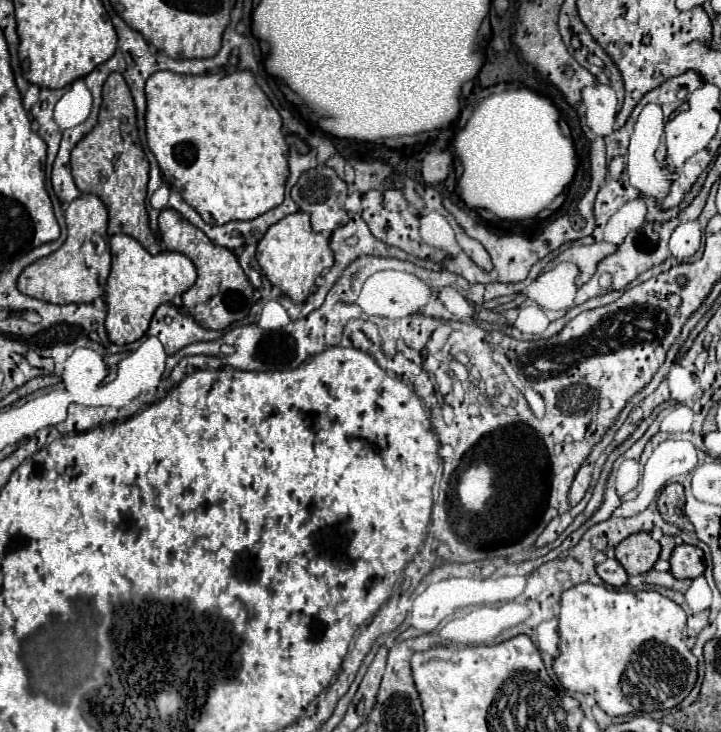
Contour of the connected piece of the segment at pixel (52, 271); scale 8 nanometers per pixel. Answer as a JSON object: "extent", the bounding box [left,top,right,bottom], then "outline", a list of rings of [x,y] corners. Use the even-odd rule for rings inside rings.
{"extent":[18,194,110,304],"outline":[[[82,194],[72,200],[66,208],[68,238],[46,258],[30,264],[18,278],[18,288],[22,294],[46,300],[52,304],[72,304],[72,302],[94,302],[104,296],[106,278],[110,274],[110,248],[108,244],[108,210],[102,200],[94,194]],[[98,242],[104,246],[98,246]]]}

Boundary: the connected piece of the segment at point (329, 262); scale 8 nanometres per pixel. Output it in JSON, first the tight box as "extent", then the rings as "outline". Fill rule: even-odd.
{"extent":[256,212,334,302],"outline":[[[306,212],[288,214],[280,222],[270,226],[264,238],[258,242],[256,258],[270,284],[278,286],[292,302],[304,302],[312,292],[316,278],[320,278],[330,266],[334,266],[334,252],[330,250],[328,238],[312,230],[310,214]]]}

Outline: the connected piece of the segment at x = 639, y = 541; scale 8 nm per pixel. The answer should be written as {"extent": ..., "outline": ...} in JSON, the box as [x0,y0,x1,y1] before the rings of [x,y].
{"extent":[616,532,660,576],"outline":[[[648,532],[630,534],[616,546],[616,560],[630,576],[646,574],[658,560],[658,554],[660,544]]]}

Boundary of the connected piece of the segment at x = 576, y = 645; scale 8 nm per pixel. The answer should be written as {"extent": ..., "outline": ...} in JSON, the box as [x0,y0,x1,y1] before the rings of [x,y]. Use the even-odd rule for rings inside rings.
{"extent":[552,584,698,716],"outline":[[[578,584],[570,590],[564,590],[560,600],[560,616],[558,616],[558,656],[554,658],[552,670],[556,672],[560,684],[566,690],[590,694],[596,698],[600,708],[610,716],[624,716],[632,712],[654,712],[668,710],[678,706],[692,690],[698,668],[696,656],[688,650],[682,638],[682,630],[686,628],[684,610],[662,596],[656,590],[626,590],[626,588],[608,588],[594,584]]]}

